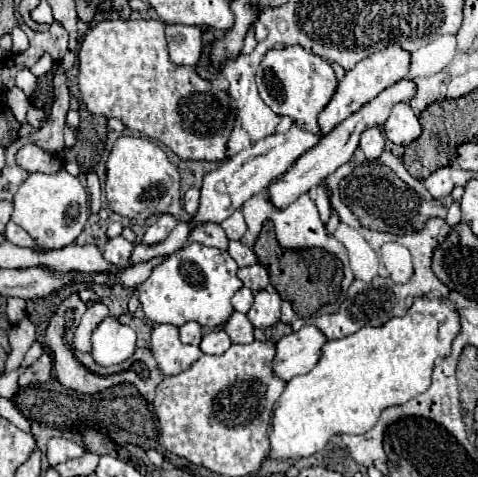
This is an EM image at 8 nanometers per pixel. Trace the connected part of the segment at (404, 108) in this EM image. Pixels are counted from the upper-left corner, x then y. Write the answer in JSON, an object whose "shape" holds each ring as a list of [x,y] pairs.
{"shape":[[[399,102],[393,106],[387,122],[385,122],[385,134],[395,144],[411,144],[415,138],[421,136],[421,124],[419,116],[407,102]]]}

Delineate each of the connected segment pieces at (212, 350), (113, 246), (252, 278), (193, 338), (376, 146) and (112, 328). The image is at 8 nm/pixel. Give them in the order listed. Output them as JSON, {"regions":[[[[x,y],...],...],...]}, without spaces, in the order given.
{"regions":[[[[223,328],[211,330],[207,336],[203,336],[203,342],[201,342],[201,350],[205,354],[223,354],[229,350],[229,346],[231,346],[231,340]]],[[[117,236],[117,238],[111,238],[107,244],[105,244],[105,250],[103,250],[103,258],[113,264],[113,266],[127,266],[129,260],[131,260],[131,252],[133,252],[133,244],[127,242],[123,236]]],[[[253,264],[247,268],[239,268],[237,276],[243,280],[243,286],[247,286],[253,294],[269,286],[269,274],[261,264]]],[[[187,322],[179,328],[179,338],[183,344],[193,344],[199,346],[201,342],[201,326],[197,322]]],[[[371,126],[371,128],[363,130],[361,140],[359,140],[359,148],[367,160],[377,160],[383,152],[383,144],[385,144],[385,140],[383,140],[379,126]]],[[[115,316],[103,318],[91,334],[91,358],[99,366],[121,364],[135,352],[135,332]]]]}

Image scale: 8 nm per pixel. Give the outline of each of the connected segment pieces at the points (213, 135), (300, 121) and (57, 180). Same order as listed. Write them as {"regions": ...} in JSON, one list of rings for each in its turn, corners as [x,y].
{"regions":[[[[103,20],[87,32],[79,50],[79,92],[89,112],[119,118],[127,128],[163,142],[183,160],[221,162],[227,156],[227,140],[237,120],[231,96],[197,74],[193,66],[177,66],[169,60],[165,24],[161,20]]],[[[301,46],[269,50],[257,70],[257,88],[263,102],[275,114],[287,114],[301,130],[319,134],[317,116],[325,110],[337,90],[337,76],[327,60],[307,52]]],[[[61,170],[57,174],[29,174],[29,178],[19,186],[13,198],[11,220],[21,226],[37,244],[39,250],[59,250],[75,242],[83,232],[83,226],[89,216],[87,192],[81,186],[79,178]]]]}

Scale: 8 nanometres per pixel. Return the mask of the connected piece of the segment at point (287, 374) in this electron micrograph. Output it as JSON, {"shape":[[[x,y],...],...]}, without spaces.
{"shape":[[[303,326],[297,332],[283,336],[275,344],[273,374],[281,380],[291,380],[299,374],[307,374],[321,356],[321,346],[327,338],[315,326]]]}

